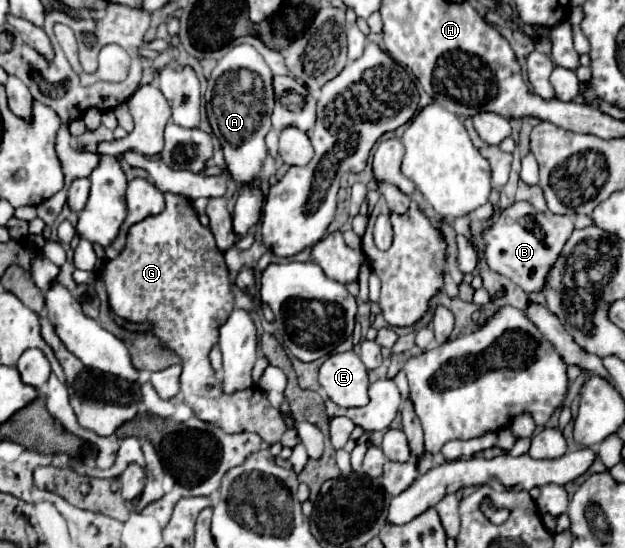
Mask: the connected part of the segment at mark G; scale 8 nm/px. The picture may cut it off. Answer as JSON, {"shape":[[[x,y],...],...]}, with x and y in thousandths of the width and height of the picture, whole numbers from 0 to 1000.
{"shape":[[[262,354],[266,380],[253,394],[237,394],[227,405],[218,405],[202,431],[198,456],[182,471],[170,478],[163,511],[170,518],[176,562],[186,577],[205,584],[205,588],[234,588],[243,595],[243,609],[253,617],[253,624],[275,639],[291,664],[291,686],[288,686],[288,715],[294,734],[314,752],[314,759],[326,770],[339,770],[342,777],[362,785],[362,788],[410,788],[416,792],[429,810],[448,807],[451,792],[458,788],[458,774],[448,759],[448,748],[435,745],[432,734],[416,719],[410,708],[381,712],[374,719],[358,719],[358,708],[352,704],[352,693],[342,682],[342,672],[336,668],[336,639],[349,624],[349,602],[365,584],[371,562],[374,562],[374,533],[368,518],[368,496],[358,478],[358,460],[346,456],[346,438],[339,434],[336,416],[326,416],[317,401],[317,391],[307,376],[307,369],[291,354]]]}

